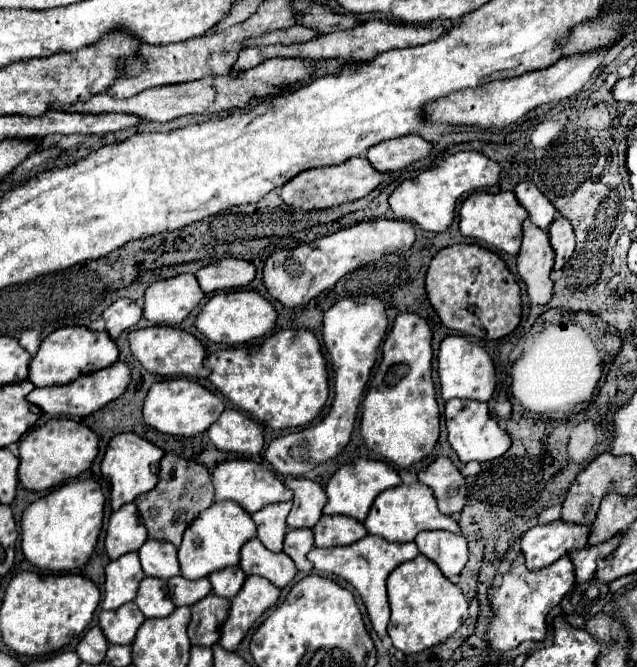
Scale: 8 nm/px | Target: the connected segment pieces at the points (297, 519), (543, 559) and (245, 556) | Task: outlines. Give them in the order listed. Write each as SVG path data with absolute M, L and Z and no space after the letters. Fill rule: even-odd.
M286 478L284 482L290 490L294 490L294 506L288 514L288 528L314 528L318 518L322 516L322 508L326 504L326 492L320 484L308 478Z
M554 520L550 524L538 524L522 536L522 554L526 556L526 566L532 570L554 564L560 556L574 550L586 548L590 536L590 526L568 524Z
M252 538L242 546L240 568L246 576L262 576L278 588L284 588L296 576L292 558L288 558L288 554L284 552L268 552L258 538Z

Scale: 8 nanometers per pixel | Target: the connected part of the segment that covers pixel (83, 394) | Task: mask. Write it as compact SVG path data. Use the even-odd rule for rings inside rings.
M116 362L114 366L108 366L104 370L98 370L94 374L88 374L84 378L78 378L70 384L64 386L50 386L50 388L34 388L28 394L28 402L40 406L46 414L52 416L88 416L104 406L108 406L110 402L114 402L118 396L122 396L126 392L126 386L130 382L130 368L124 362Z

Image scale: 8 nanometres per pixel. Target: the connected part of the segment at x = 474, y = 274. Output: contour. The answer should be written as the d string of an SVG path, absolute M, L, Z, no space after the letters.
M454 244L440 250L430 262L426 292L444 326L466 336L498 340L514 332L522 320L522 294L514 274L498 254L480 244Z

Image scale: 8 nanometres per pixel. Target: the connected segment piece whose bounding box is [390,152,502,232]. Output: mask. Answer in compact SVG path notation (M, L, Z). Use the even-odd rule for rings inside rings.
M458 152L442 162L440 168L422 172L412 180L404 180L390 196L390 208L398 220L408 220L418 224L428 232L444 232L454 220L456 200L462 194L476 192L480 188L490 188L500 180L500 164L492 162L480 152Z

